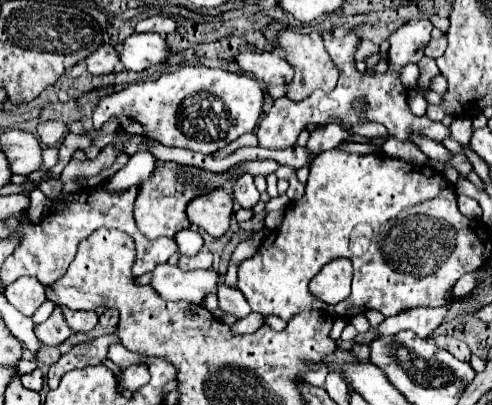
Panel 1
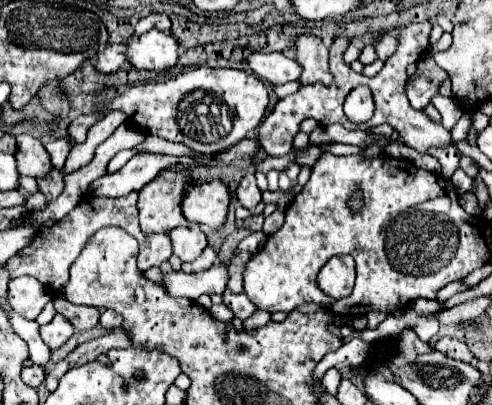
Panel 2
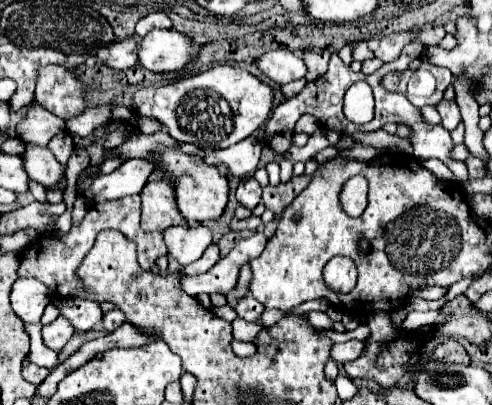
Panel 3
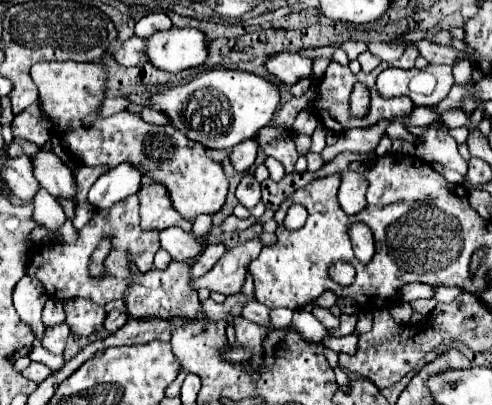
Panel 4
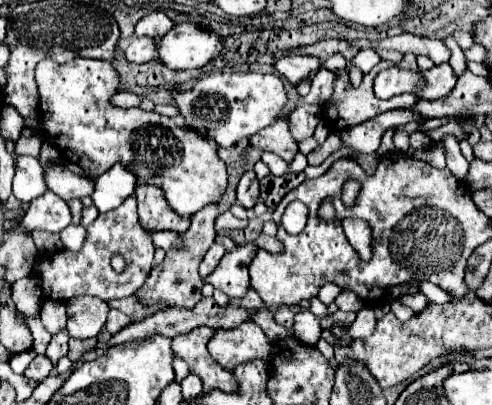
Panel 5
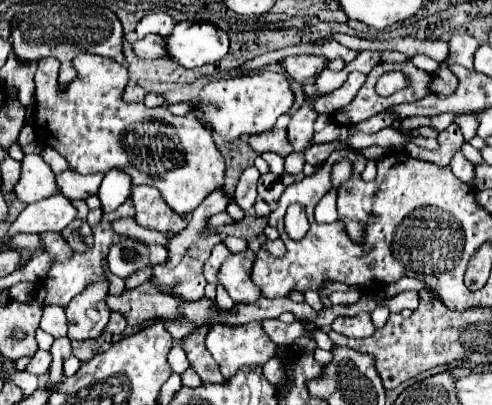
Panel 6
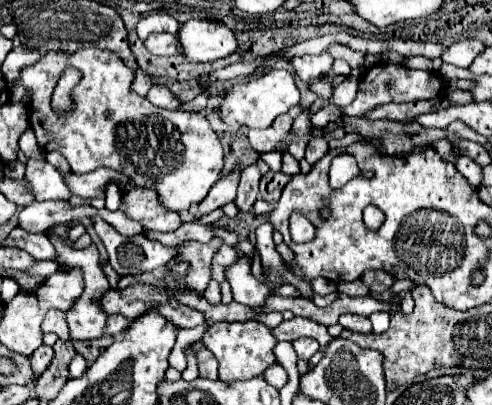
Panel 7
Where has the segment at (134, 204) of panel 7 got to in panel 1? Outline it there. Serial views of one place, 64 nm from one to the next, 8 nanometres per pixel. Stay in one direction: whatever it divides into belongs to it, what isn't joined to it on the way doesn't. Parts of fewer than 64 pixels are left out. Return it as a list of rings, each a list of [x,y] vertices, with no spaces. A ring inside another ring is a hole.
[[[256,160],[256,162],[242,162],[238,166],[228,168],[226,172],[208,172],[202,168],[194,168],[194,166],[180,166],[174,162],[160,162],[160,166],[156,166],[156,172],[152,172],[152,176],[140,186],[138,198],[136,198],[136,206],[134,206],[134,220],[138,230],[148,238],[148,240],[156,240],[162,236],[174,238],[176,232],[190,228],[190,220],[186,218],[186,206],[190,200],[194,200],[196,196],[202,196],[210,190],[218,190],[224,188],[232,178],[238,178],[242,174],[272,174],[280,164],[274,160]]]

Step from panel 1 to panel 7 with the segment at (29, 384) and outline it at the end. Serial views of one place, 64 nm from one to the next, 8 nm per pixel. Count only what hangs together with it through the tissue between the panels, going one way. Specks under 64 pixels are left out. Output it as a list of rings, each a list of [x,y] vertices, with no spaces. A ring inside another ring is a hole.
[[[40,346],[32,358],[30,358],[30,366],[32,366],[32,372],[40,376],[40,372],[44,372],[48,368],[48,364],[52,362],[52,356],[54,356],[54,350],[50,346]]]

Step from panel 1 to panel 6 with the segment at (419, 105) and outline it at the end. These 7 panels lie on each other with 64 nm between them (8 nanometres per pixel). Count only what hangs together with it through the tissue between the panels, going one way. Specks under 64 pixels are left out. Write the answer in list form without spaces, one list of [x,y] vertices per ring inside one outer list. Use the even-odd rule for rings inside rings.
[[[442,62],[438,66],[438,70],[432,72],[432,80],[428,84],[428,90],[430,90],[430,94],[452,94],[456,90],[456,86],[458,86],[456,76],[452,74],[450,66],[446,62]],[[399,71],[386,72],[384,76],[380,76],[380,82],[376,82],[376,92],[380,96],[390,96],[407,85],[407,78],[403,73]]]

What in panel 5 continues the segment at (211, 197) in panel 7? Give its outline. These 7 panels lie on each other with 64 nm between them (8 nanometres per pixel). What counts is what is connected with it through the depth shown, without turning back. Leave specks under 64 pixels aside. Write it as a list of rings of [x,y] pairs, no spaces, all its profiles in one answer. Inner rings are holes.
[[[210,204],[206,208],[202,208],[200,212],[196,212],[192,216],[192,224],[188,228],[188,232],[180,234],[180,240],[184,244],[182,250],[170,250],[164,258],[164,262],[158,268],[152,268],[148,280],[134,292],[134,296],[138,298],[138,302],[142,306],[154,306],[158,302],[162,302],[166,308],[178,306],[178,308],[194,308],[198,304],[200,296],[200,288],[202,288],[202,278],[198,276],[198,264],[202,262],[204,254],[208,252],[208,248],[214,242],[216,230],[214,230],[214,220],[218,216],[218,206]]]

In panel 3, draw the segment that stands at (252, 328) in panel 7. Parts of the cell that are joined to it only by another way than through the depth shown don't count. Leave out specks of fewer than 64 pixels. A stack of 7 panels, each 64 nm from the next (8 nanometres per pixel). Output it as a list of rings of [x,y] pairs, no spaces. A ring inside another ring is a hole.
[[[236,318],[232,322],[232,326],[234,326],[234,338],[236,340],[244,340],[244,342],[252,342],[256,338],[256,334],[262,330],[260,324],[246,322],[246,320],[240,320],[240,318]]]

